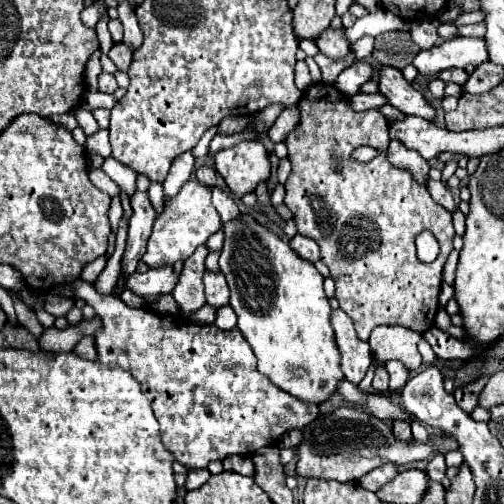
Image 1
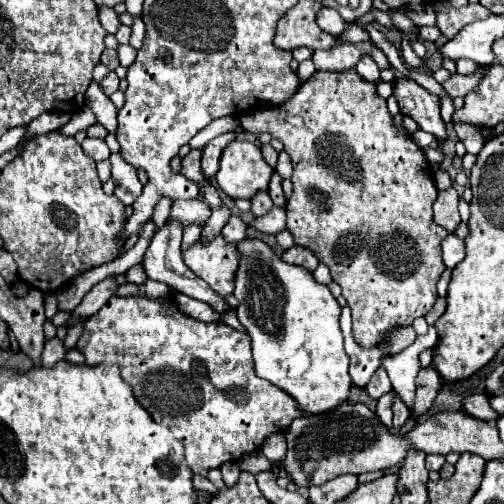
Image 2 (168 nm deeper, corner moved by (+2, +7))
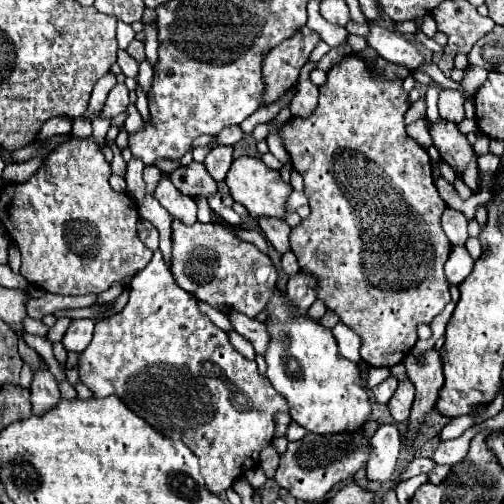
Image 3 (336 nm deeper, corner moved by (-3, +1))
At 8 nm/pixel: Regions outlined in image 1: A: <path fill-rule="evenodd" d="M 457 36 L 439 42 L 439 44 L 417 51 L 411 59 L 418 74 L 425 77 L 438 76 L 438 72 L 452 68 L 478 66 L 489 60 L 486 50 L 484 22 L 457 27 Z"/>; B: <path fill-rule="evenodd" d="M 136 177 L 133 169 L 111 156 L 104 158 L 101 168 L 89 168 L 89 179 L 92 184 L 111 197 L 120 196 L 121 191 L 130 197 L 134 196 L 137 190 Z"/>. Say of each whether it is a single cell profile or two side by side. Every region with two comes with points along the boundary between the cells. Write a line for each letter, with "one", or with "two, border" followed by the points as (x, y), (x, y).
A: two, border (457, 36), (470, 36), (484, 40)
B: two, border (101, 168), (110, 179), (121, 190)

